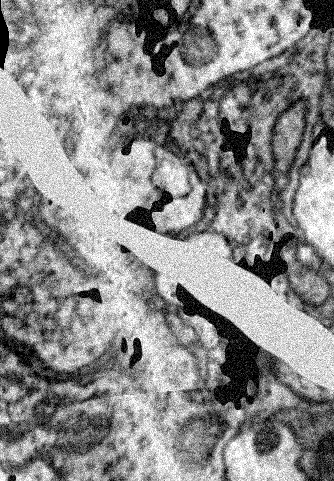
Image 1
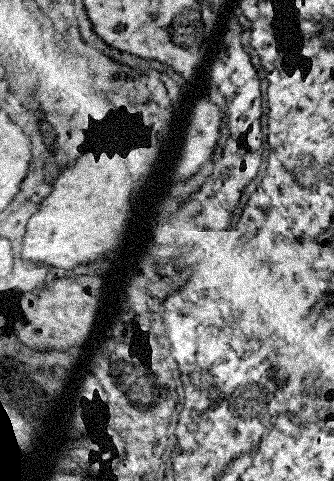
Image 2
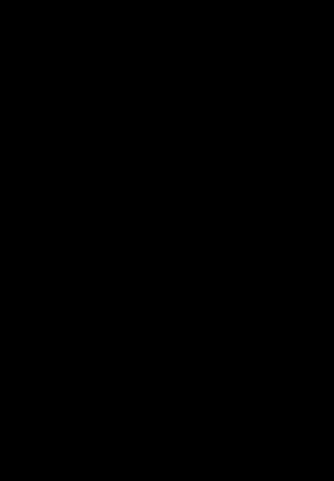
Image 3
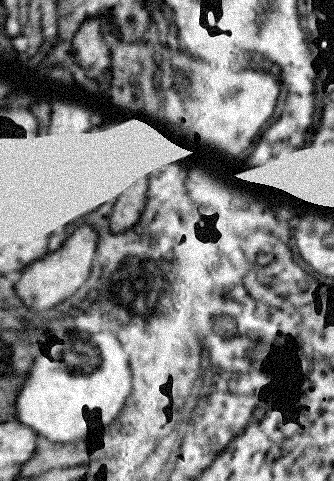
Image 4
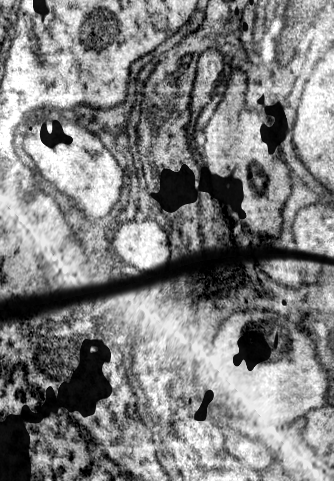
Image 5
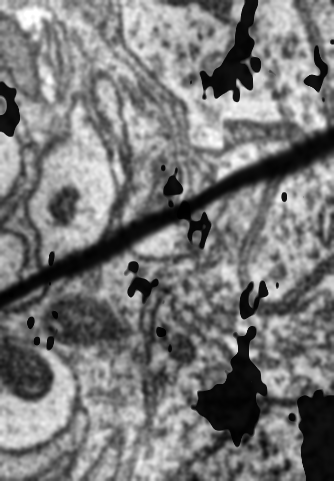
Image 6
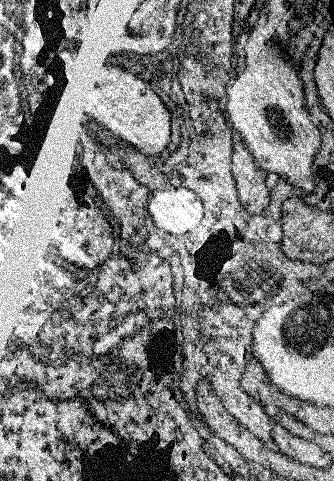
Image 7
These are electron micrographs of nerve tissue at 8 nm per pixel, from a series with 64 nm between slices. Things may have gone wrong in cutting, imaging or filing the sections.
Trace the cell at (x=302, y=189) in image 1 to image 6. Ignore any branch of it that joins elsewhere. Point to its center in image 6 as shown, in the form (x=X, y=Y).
(x=77, y=188)

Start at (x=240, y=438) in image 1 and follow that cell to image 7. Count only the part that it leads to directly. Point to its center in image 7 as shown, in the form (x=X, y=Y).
(x=310, y=348)

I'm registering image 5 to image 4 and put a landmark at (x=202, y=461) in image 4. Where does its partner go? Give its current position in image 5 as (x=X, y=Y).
(x=130, y=466)

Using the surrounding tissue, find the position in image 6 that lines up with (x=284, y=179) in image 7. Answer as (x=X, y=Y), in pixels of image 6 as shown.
(x=68, y=250)

